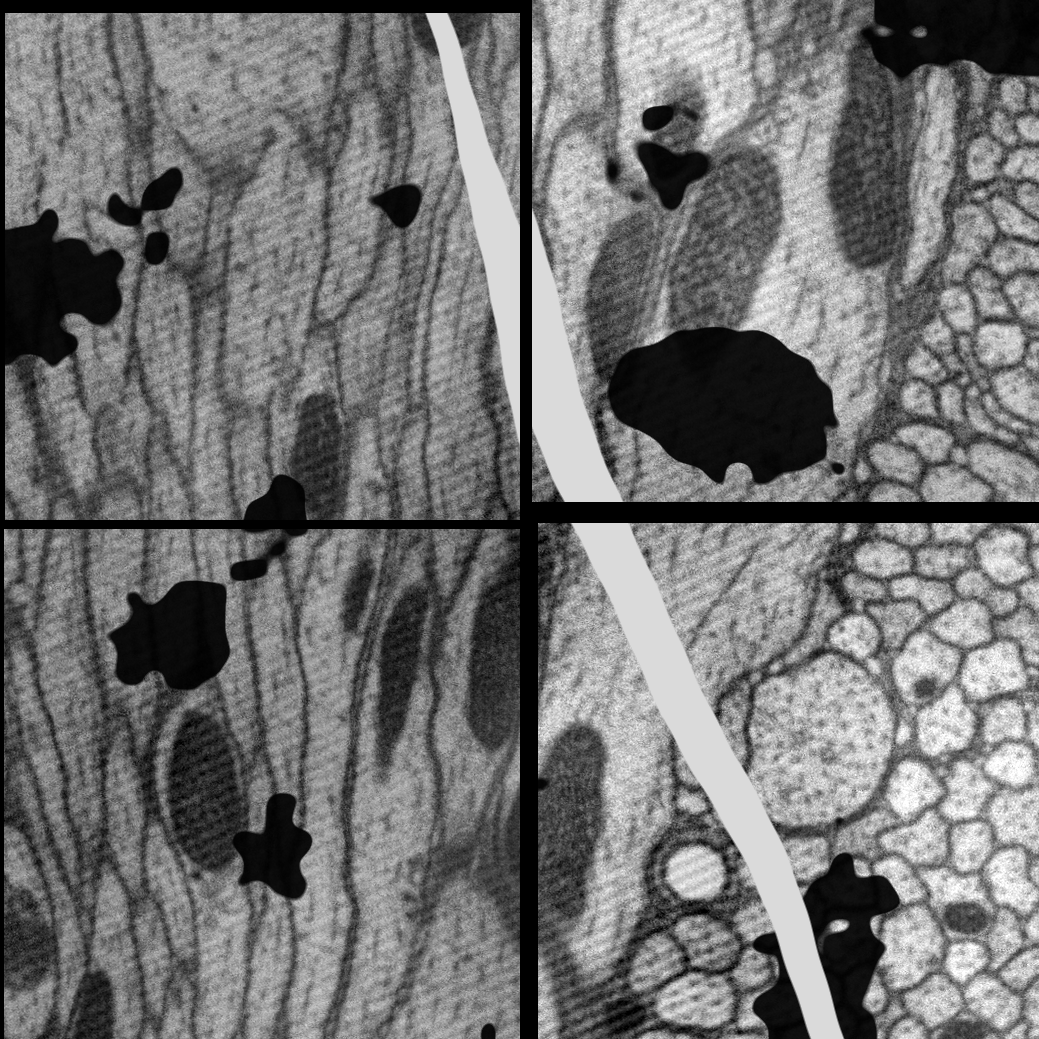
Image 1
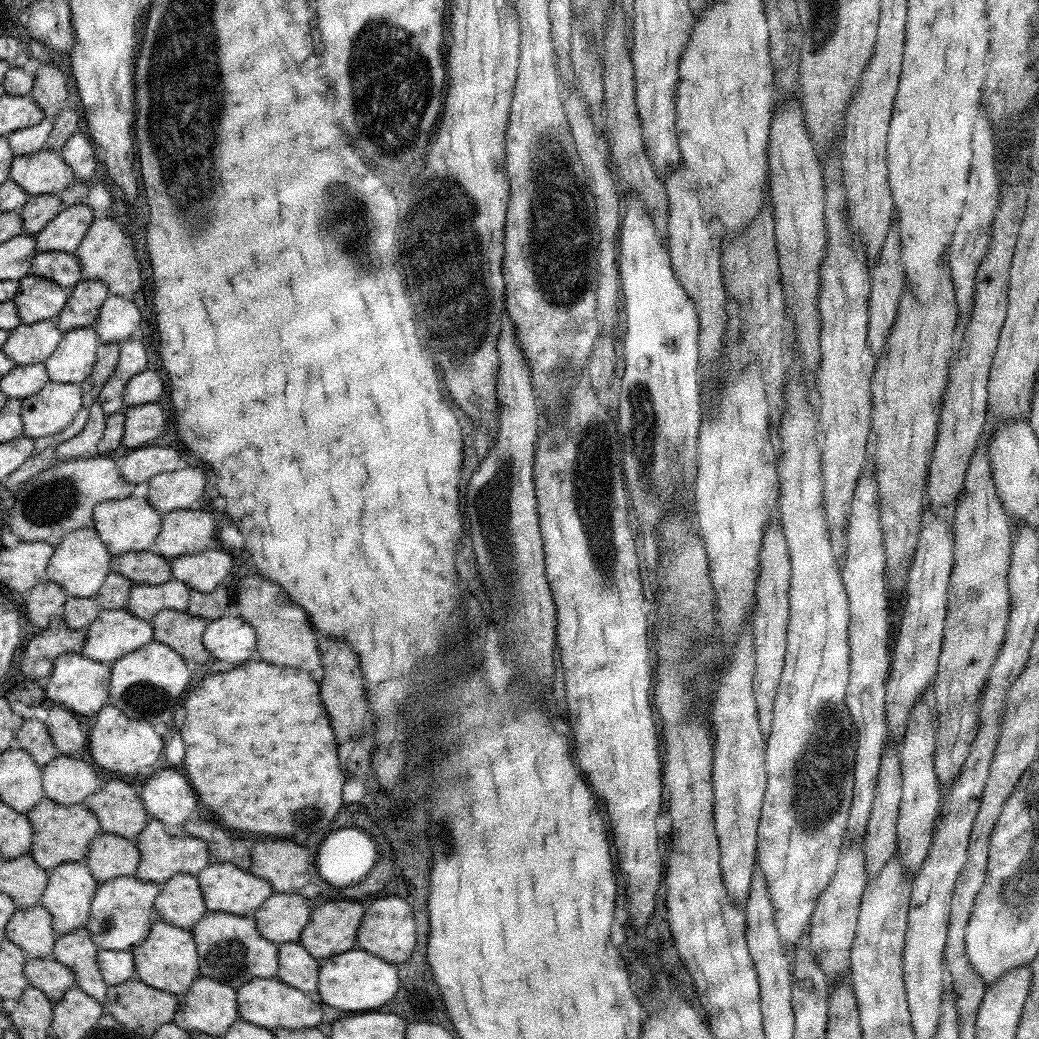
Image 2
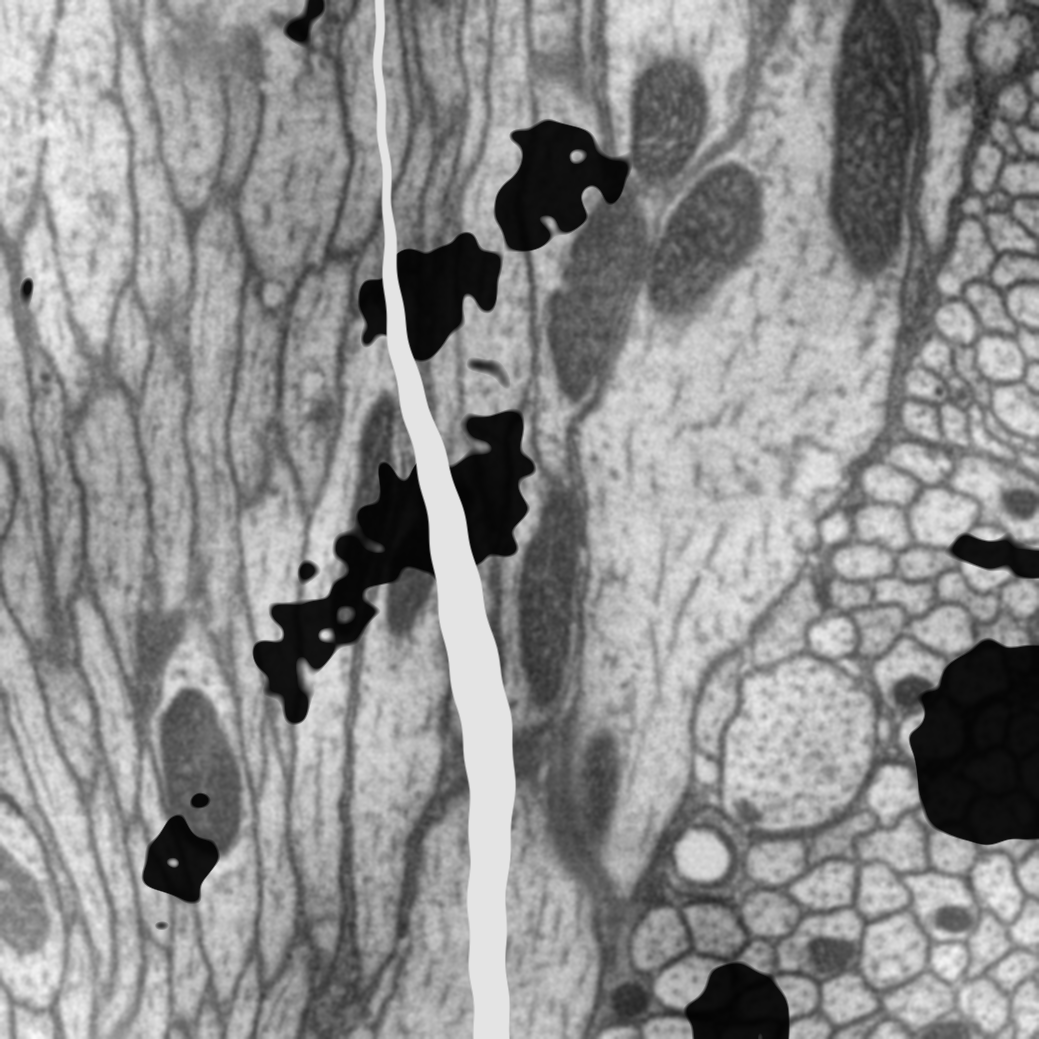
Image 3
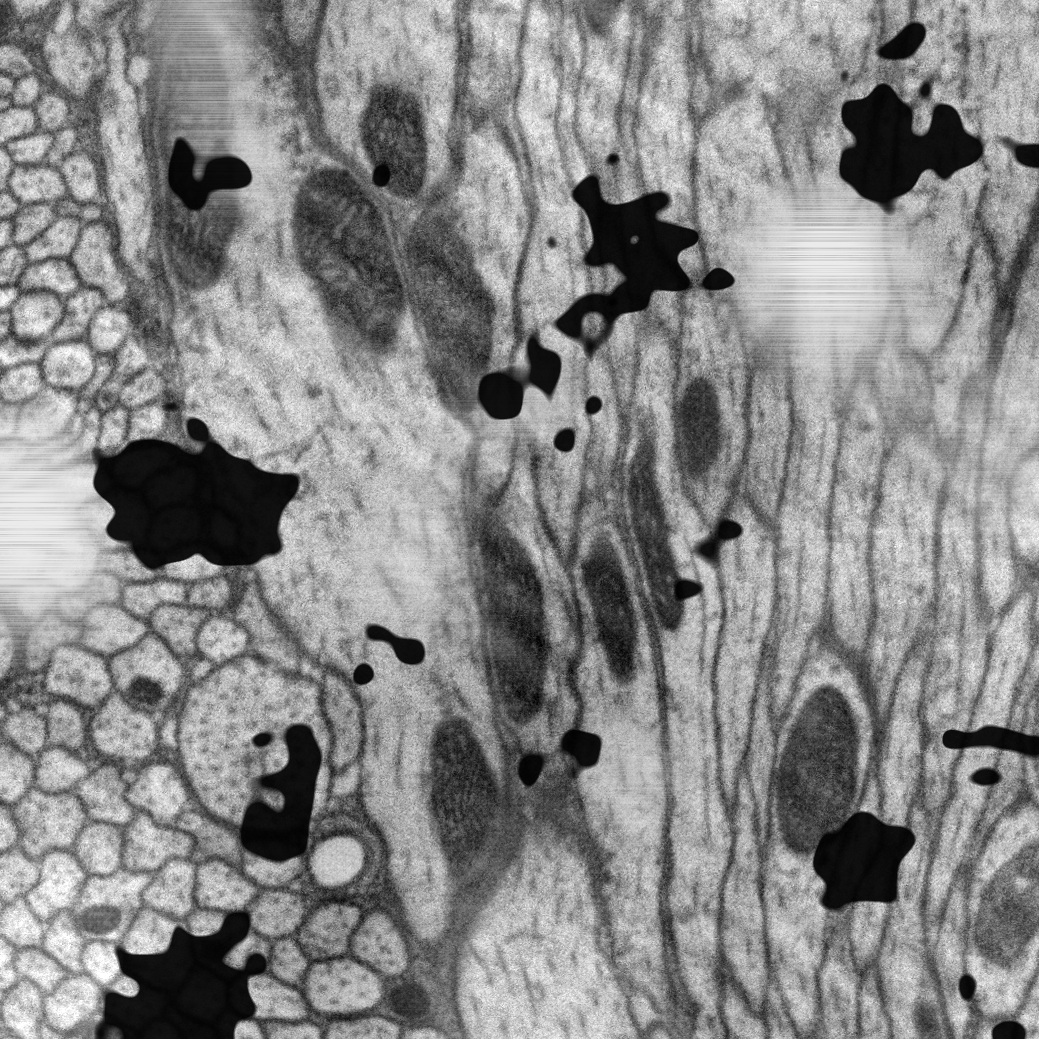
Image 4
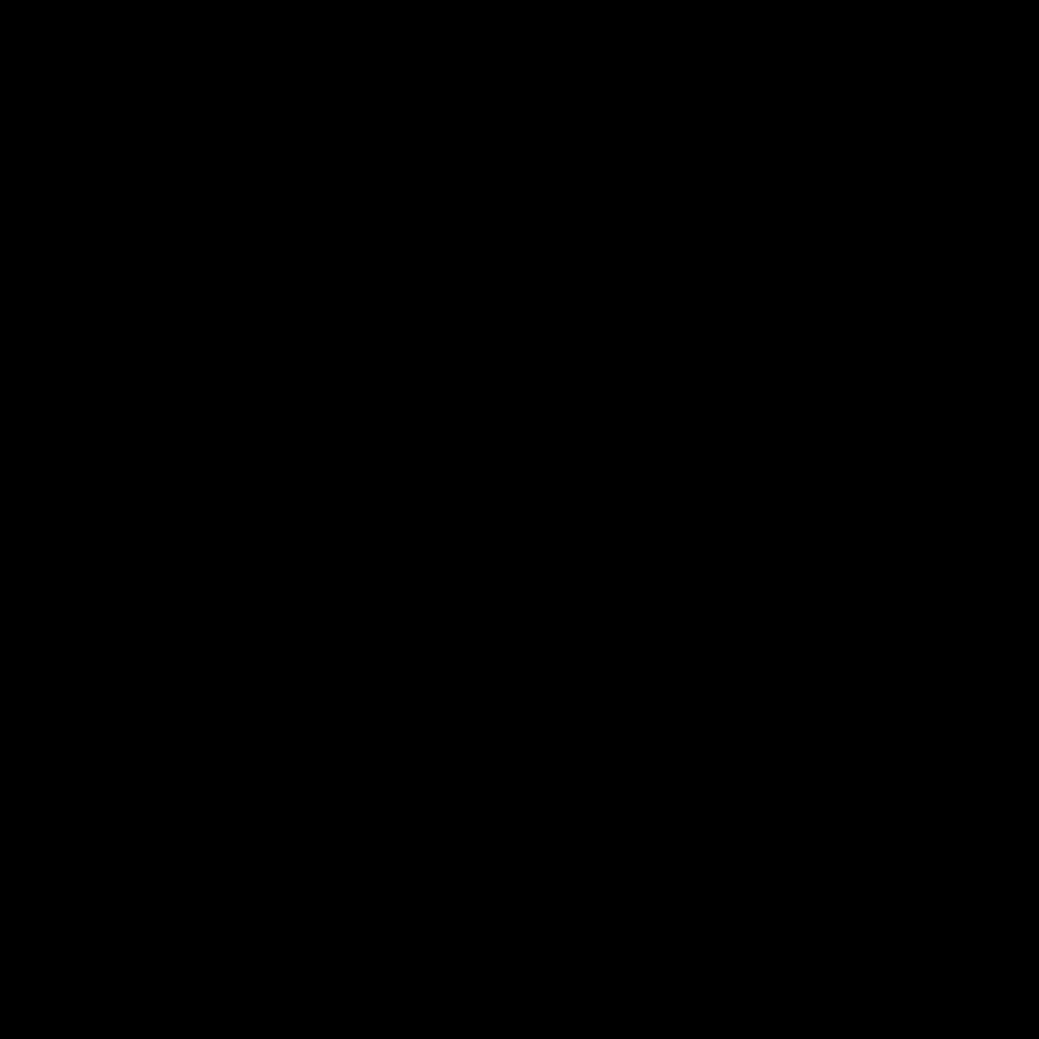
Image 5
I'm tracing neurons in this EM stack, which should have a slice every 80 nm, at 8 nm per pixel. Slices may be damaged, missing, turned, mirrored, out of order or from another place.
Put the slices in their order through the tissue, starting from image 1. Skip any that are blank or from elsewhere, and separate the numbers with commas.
1, 4, 3, 2

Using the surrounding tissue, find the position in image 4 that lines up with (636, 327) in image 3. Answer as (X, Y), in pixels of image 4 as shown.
(405, 327)

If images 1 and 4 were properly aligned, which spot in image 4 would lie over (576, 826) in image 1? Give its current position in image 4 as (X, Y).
(454, 813)

